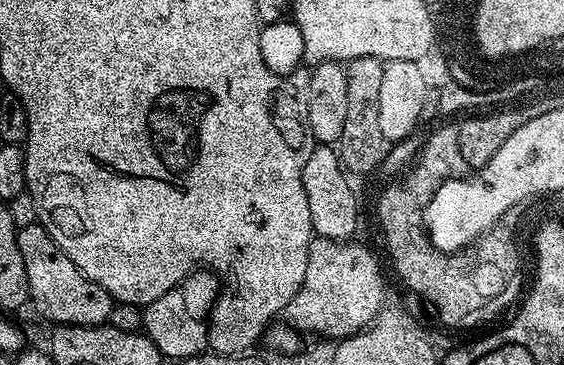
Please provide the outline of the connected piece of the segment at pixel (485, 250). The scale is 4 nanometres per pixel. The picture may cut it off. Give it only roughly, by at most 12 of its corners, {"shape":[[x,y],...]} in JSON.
{"shape":[[457,122],[441,124],[376,213],[401,281],[452,327],[501,298],[512,215],[457,252],[425,209],[463,178]]}

